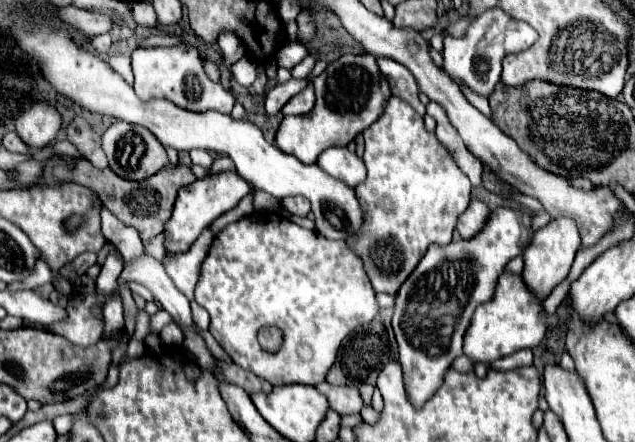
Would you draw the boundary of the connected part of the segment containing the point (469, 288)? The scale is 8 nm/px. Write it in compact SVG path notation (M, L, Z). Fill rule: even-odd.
M497 208L495 212L491 212L491 218L489 218L487 226L485 226L475 238L471 238L471 242L467 242L467 240L459 240L459 242L451 242L451 244L447 244L447 246L431 244L429 250L427 250L427 254L425 254L425 256L421 258L421 262L417 264L417 268L411 272L411 276L409 276L409 278L403 282L403 286L399 288L399 292L397 292L397 304L395 304L395 314L393 314L393 330L395 330L397 344L399 344L399 364L401 364L401 368L403 368L405 390L407 390L407 396L409 396L411 404L413 404L417 410L419 410L419 408L421 408L421 406L423 406L423 404L435 394L435 390L441 386L443 376L445 376L445 372L449 370L451 362L453 362L457 356L461 356L463 334L465 334L465 330L467 330L467 326L469 326L469 320L471 320L471 314L473 314L475 306L477 306L477 304L483 304L483 302L487 302L487 300L491 300L493 290L495 290L495 284L497 284L497 278L499 278L499 274L503 272L505 264L507 264L511 258L523 254L523 250L525 250L527 244L531 242L531 236L533 236L533 232L531 232L531 216L529 216L529 212L513 210L513 208Z

